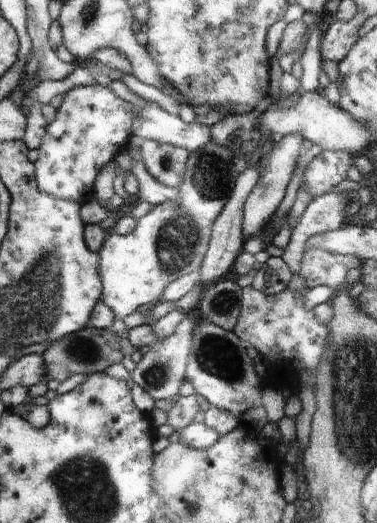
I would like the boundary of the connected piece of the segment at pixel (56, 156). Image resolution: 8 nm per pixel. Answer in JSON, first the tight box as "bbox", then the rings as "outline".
{"bbox":[35,85,134,204],"outline":[[[102,85],[76,87],[64,93],[56,118],[47,125],[42,144],[37,148],[38,159],[35,165],[39,189],[56,198],[80,204],[95,198],[95,182],[100,172],[108,164],[115,163],[116,154],[128,146],[134,115],[133,106],[129,102],[118,98],[108,87]]]}

